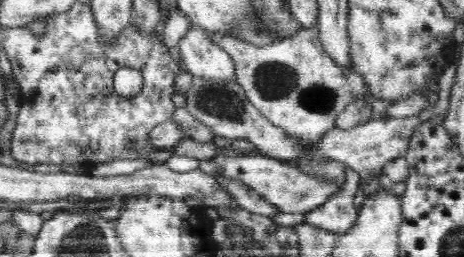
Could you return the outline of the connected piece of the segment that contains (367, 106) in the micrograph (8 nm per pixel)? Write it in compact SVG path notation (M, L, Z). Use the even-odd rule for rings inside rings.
M377 97L360 99L359 102L353 102L340 115L337 115L335 126L342 131L348 131L349 128L368 123L376 117L383 120L388 117L385 112L391 104L392 101L387 102L385 99L379 102Z

